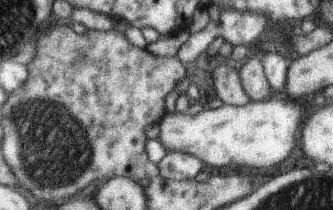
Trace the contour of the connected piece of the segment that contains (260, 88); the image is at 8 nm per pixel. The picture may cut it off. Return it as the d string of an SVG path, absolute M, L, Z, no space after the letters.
M248 58L239 70L241 83L252 101L262 101L273 96L273 90L266 78L260 58Z

